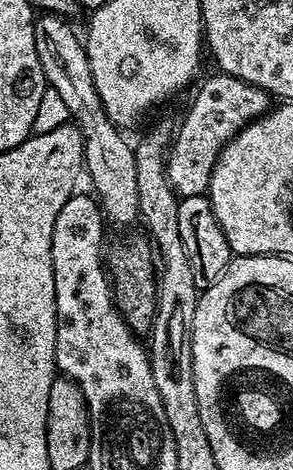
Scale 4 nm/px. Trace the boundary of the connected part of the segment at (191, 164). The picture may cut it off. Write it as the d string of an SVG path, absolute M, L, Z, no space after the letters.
M214 72L198 90L182 118L178 130L173 131L166 156L166 178L179 199L206 194L214 165L226 147L250 122L255 122L271 109L272 98L259 86L248 84L231 74Z

